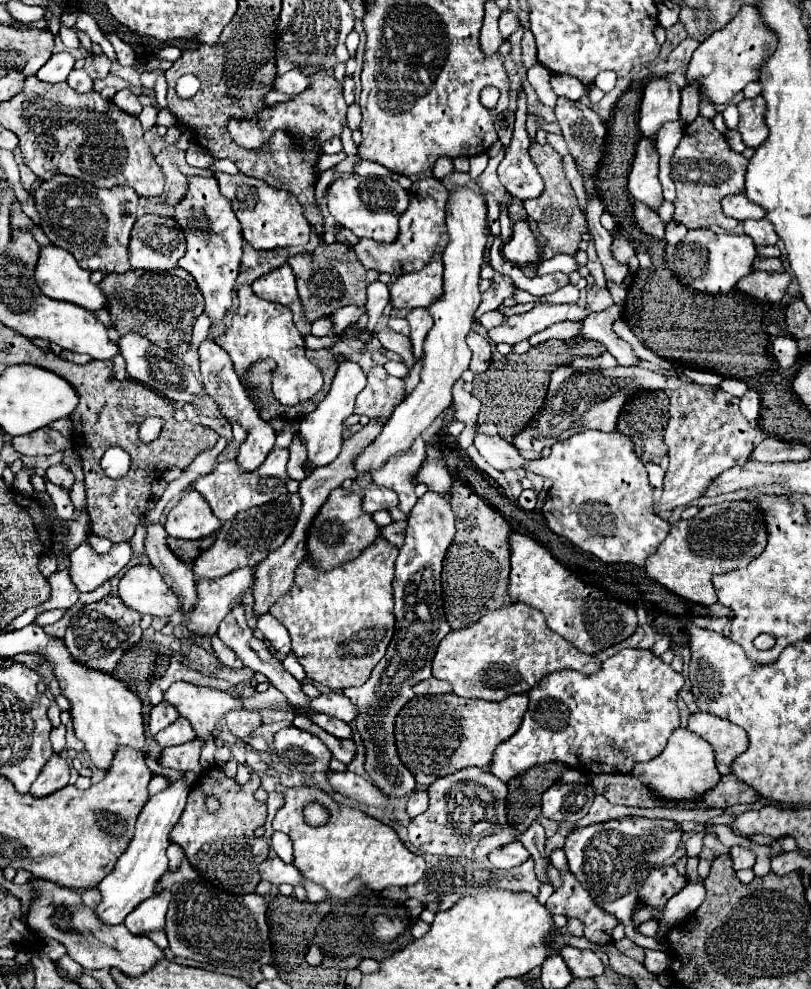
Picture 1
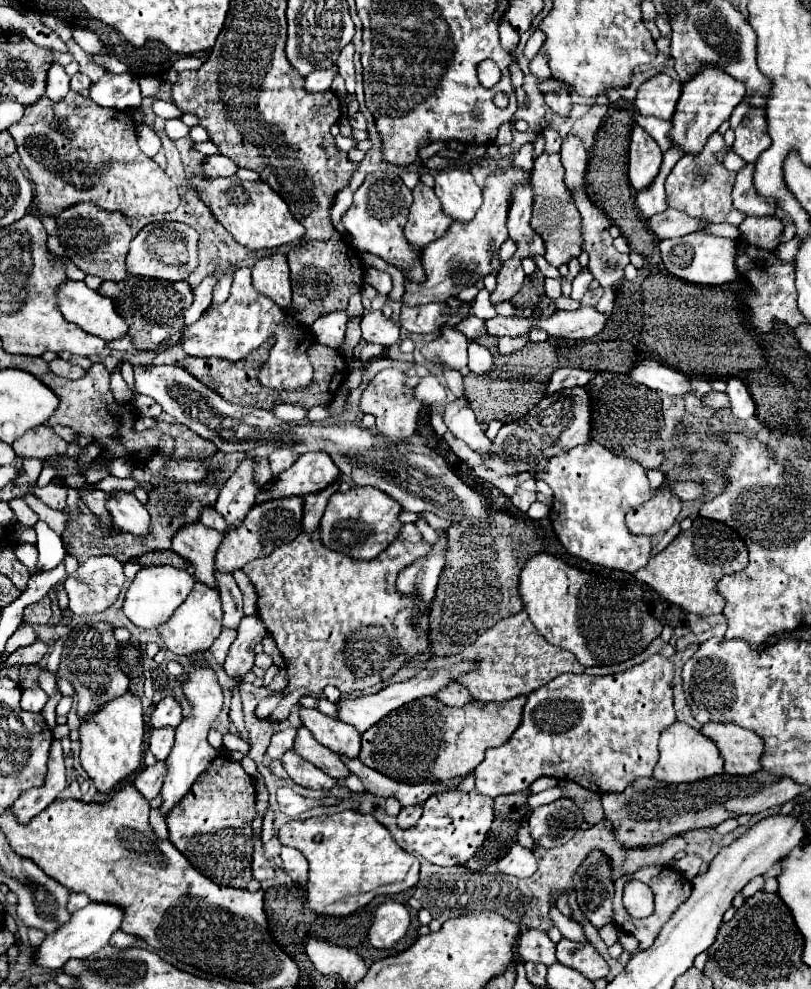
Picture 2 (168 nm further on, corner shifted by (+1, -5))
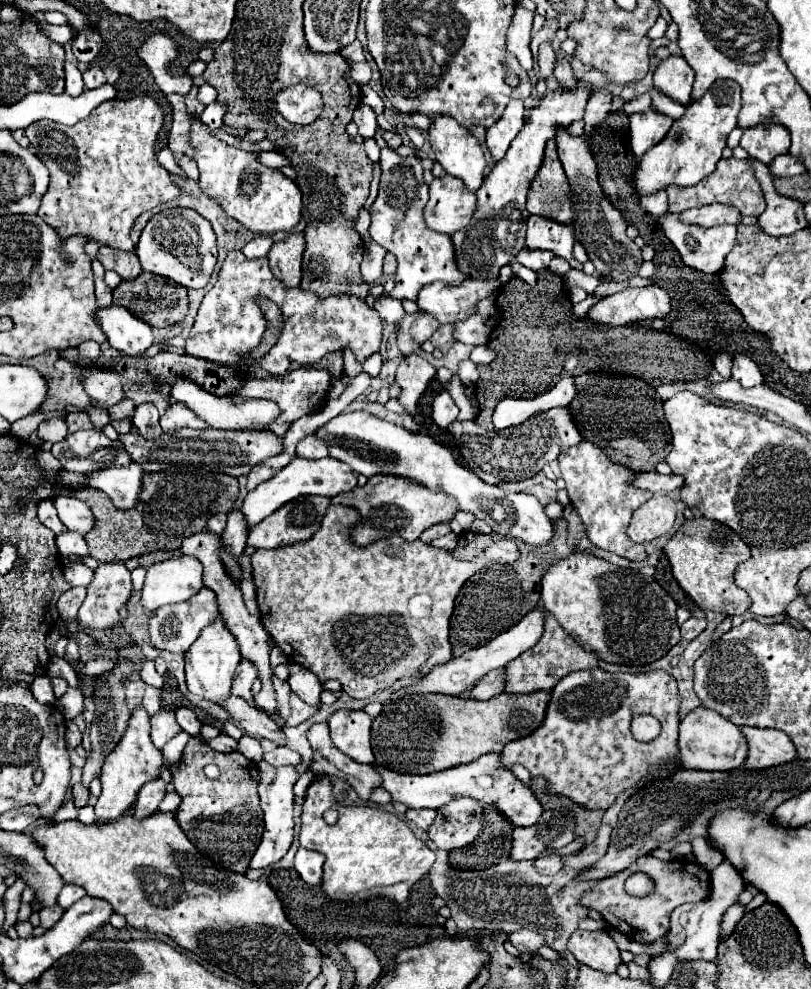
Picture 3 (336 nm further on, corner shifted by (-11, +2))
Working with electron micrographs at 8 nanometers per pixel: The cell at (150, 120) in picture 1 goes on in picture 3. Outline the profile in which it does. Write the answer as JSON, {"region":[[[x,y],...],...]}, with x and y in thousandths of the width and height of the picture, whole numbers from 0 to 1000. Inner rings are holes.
{"region":[[[201,150],[199,154],[196,154],[196,158],[194,158],[194,162],[208,172],[208,176],[216,176],[216,178],[228,178],[228,174],[218,168],[218,164],[216,164],[216,160],[213,160],[213,156],[208,154],[208,150]]]}

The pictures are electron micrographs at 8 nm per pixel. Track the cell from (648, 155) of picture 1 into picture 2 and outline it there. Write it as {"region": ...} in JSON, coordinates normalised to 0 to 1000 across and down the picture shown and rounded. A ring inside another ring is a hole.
{"region":[[[788,126],[778,132],[778,149],[776,149],[776,183],[785,193],[798,191],[813,175],[818,163],[818,155],[808,141],[798,137]]]}

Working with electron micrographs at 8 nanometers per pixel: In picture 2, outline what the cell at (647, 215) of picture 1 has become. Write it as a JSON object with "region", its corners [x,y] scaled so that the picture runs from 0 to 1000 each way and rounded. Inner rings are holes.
{"region":[[[822,211],[818,215],[810,215],[800,221],[800,230],[805,232],[805,236],[813,240],[813,244],[818,242],[830,242],[830,240],[840,240],[847,238],[852,234],[859,234],[869,228],[869,223],[847,219],[845,215],[837,215],[832,211]]]}

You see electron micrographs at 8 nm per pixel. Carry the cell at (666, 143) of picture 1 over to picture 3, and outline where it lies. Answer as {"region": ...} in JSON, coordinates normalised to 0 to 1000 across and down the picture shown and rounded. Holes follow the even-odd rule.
{"region":[[[800,89],[800,95],[803,95],[803,101],[805,101],[803,107],[805,107],[810,113],[818,113],[818,115],[827,117],[830,121],[835,121],[835,119],[840,119],[840,117],[845,115],[845,107],[842,107],[842,105],[837,105],[837,103],[830,101],[827,97],[813,93],[810,89]]]}

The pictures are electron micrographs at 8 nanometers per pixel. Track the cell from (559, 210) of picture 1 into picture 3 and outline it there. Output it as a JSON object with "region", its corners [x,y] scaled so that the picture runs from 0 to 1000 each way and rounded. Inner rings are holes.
{"region":[[[674,142],[670,164],[660,180],[655,182],[655,188],[650,194],[650,212],[652,216],[674,218],[689,224],[704,224],[707,212],[704,212],[702,194],[704,190],[692,170],[684,142]]]}

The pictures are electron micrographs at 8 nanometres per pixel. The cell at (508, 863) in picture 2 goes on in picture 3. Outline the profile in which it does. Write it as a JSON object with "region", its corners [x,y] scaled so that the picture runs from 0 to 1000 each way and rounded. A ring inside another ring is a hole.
{"region":[[[670,866],[660,870],[660,878],[665,884],[687,884],[694,878],[694,868],[692,866]]]}

